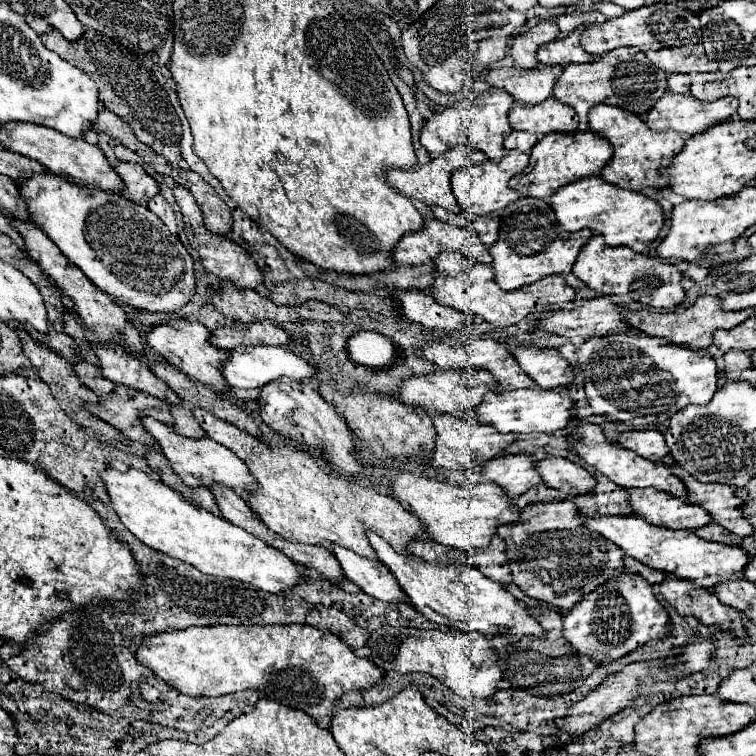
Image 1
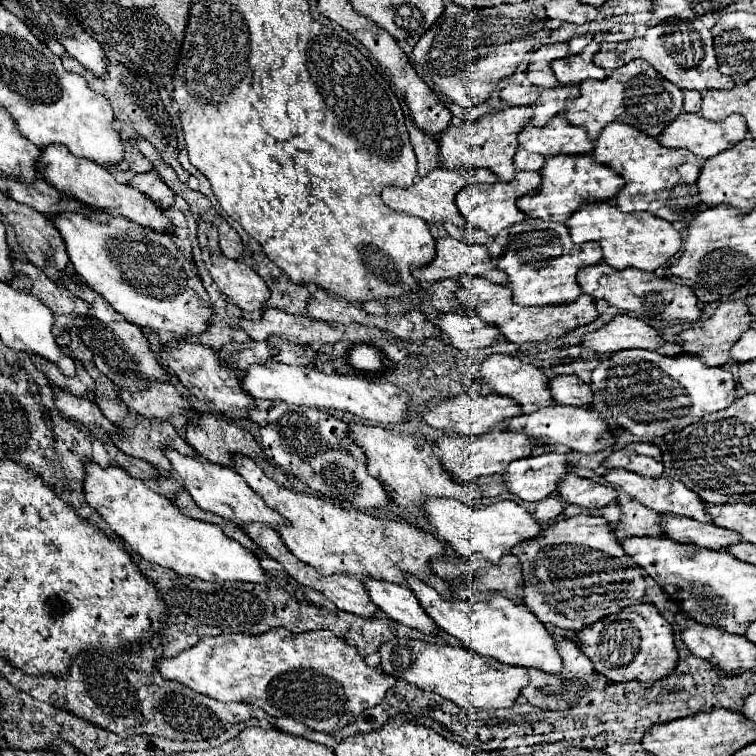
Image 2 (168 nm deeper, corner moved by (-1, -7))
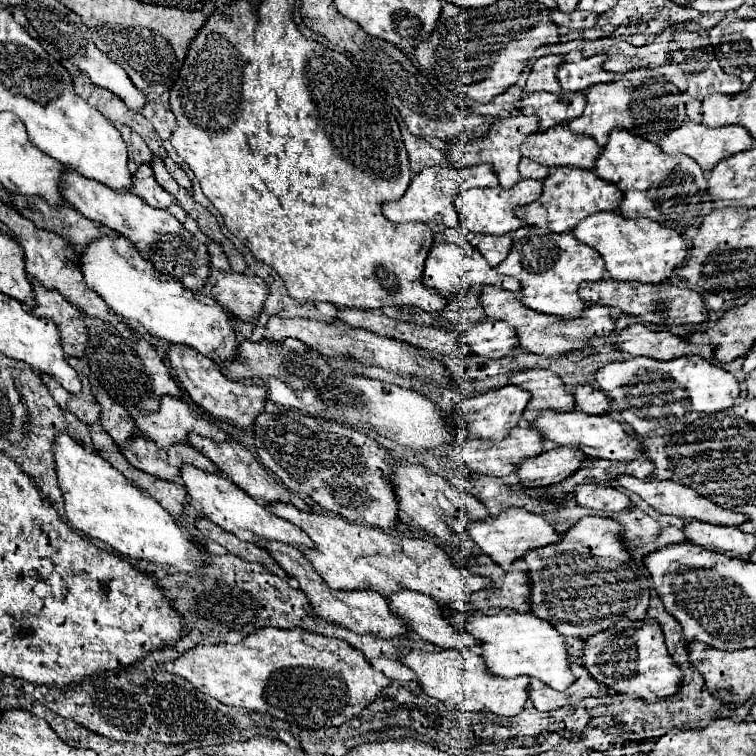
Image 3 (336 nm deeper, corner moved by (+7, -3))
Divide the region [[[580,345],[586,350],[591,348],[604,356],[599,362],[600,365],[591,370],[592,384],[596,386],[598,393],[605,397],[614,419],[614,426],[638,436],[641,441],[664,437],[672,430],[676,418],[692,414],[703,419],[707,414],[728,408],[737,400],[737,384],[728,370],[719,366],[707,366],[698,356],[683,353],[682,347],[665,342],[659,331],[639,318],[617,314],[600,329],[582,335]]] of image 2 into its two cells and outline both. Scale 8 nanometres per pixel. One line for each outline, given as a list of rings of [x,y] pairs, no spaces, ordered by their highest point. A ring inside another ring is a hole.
[[[617,314],[600,329],[582,335],[580,345],[603,356],[625,349],[646,349],[666,356],[683,353],[682,347],[665,342],[660,332],[646,321],[626,314]]]
[[[625,349],[604,356],[599,363],[597,368],[591,370],[592,384],[596,386],[598,393],[605,397],[614,419],[614,426],[638,436],[641,441],[664,437],[672,430],[676,418],[692,414],[703,419],[707,414],[728,408],[737,400],[737,384],[728,370],[719,366],[707,366],[701,358],[688,353],[666,356],[646,349]]]

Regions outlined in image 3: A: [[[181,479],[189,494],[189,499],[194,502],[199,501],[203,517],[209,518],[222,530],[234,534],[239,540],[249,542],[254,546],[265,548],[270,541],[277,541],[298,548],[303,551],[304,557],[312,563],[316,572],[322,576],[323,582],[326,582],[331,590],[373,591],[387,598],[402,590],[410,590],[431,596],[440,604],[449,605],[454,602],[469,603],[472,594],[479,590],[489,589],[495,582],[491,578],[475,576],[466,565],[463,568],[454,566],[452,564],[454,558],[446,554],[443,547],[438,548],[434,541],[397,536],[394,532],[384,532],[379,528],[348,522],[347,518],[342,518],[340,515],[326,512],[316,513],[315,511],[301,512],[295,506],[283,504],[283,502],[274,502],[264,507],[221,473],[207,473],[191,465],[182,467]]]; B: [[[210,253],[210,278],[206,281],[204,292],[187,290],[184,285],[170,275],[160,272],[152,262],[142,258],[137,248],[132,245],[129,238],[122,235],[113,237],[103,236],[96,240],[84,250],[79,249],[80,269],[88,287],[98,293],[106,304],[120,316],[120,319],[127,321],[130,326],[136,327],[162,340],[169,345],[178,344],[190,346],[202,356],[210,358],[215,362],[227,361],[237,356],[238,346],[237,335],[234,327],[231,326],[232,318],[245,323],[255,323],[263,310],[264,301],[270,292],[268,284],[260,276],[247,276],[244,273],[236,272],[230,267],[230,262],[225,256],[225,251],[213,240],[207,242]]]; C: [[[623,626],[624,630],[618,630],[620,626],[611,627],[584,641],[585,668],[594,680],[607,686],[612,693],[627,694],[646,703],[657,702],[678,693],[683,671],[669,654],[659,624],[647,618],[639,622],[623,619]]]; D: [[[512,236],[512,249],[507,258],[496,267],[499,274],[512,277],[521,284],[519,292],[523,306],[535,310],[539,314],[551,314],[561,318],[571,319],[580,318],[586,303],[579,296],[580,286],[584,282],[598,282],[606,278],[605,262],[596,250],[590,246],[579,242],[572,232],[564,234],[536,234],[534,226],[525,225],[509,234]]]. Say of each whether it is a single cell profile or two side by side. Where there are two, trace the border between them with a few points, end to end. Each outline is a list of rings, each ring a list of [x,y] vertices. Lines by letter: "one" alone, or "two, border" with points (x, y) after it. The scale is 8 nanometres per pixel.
A: two, border (264, 507), (287, 521), (294, 523), (309, 537), (314, 547), (303, 551)
B: two, border (204, 292), (212, 296), (232, 317)
C: one
D: one

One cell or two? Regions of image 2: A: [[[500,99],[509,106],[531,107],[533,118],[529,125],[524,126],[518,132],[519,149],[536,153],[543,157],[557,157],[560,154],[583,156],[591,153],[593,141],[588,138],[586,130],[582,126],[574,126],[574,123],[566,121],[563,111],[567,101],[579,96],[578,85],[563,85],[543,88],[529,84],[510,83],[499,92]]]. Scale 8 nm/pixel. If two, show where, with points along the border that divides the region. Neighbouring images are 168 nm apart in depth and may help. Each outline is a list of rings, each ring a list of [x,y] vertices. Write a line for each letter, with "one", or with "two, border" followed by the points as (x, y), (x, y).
A: two, border (562, 113), (556, 113), (543, 125), (529, 125)

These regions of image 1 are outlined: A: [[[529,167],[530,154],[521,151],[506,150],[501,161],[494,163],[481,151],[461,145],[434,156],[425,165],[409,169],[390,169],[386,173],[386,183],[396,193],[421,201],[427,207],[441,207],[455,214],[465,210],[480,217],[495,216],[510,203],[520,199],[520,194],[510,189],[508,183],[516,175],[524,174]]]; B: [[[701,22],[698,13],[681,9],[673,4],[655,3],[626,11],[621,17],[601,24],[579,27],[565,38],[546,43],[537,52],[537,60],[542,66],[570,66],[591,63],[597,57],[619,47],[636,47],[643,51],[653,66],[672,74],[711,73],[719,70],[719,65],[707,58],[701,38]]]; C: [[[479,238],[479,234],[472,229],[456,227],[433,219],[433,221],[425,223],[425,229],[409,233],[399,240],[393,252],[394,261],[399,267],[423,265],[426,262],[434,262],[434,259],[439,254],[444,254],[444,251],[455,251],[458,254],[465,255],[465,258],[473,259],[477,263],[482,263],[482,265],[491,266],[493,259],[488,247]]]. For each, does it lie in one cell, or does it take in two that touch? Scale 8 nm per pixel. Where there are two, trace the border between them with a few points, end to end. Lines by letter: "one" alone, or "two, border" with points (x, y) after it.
A: two, border (487, 159), (458, 168), (449, 179), (453, 197), (463, 209)
B: two, border (583, 27), (579, 44), (596, 57)
C: one

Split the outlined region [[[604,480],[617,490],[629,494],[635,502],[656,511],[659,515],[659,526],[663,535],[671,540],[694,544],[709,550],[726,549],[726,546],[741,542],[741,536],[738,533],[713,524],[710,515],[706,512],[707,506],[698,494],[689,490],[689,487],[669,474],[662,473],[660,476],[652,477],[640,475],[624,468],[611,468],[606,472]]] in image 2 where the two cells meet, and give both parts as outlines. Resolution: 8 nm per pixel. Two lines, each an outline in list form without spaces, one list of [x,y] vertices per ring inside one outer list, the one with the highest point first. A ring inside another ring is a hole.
[[[611,468],[606,472],[604,480],[613,485],[617,490],[629,494],[635,502],[656,511],[658,515],[669,513],[678,515],[678,517],[693,518],[697,522],[712,522],[710,515],[706,512],[707,506],[698,494],[689,490],[689,487],[686,487],[684,483],[676,478],[669,476],[669,474],[662,473],[660,476],[652,477],[640,475],[637,472],[631,472],[631,470],[624,468]]]
[[[675,514],[659,515],[659,526],[663,535],[671,540],[694,544],[709,550],[726,549],[726,546],[741,542],[741,536],[732,530],[713,522],[697,522],[693,518],[678,517]]]

